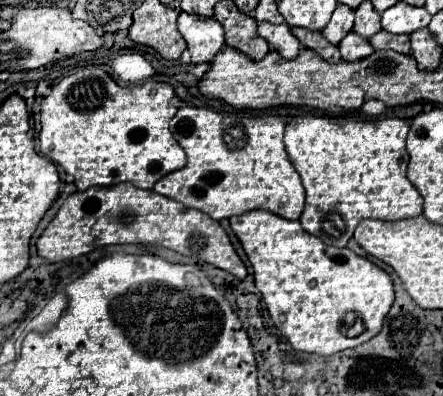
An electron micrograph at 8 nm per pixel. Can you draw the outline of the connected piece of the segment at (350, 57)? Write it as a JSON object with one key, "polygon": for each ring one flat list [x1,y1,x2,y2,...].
{"polygon":[[348,33,340,45,338,45,340,53,342,53,342,59,344,61,360,61,364,57,370,57,372,55,372,45,368,43,368,39,364,37,358,37,356,33]]}

